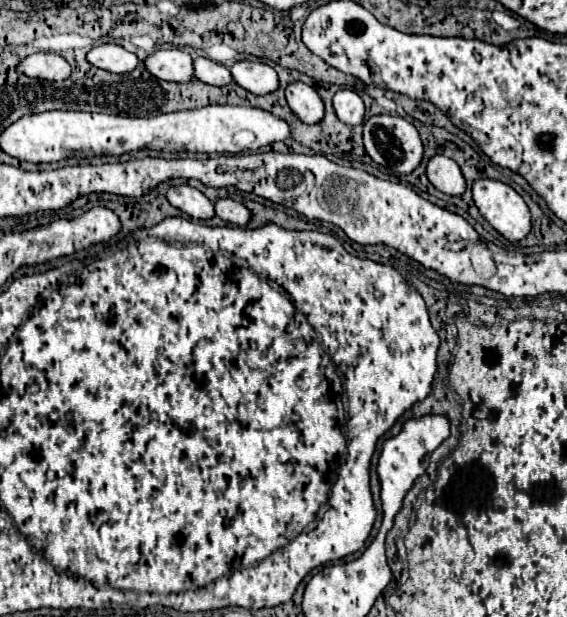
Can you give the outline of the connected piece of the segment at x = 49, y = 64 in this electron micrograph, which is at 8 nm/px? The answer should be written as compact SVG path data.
M36 52L20 62L20 72L24 72L26 76L32 76L32 78L54 82L54 80L70 78L72 66L60 54Z

